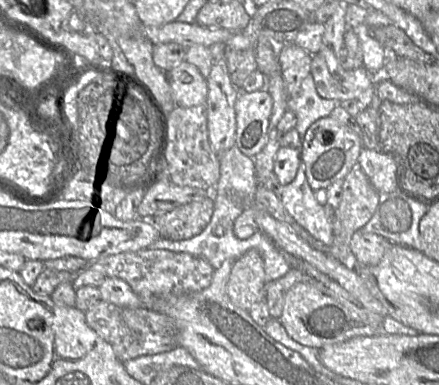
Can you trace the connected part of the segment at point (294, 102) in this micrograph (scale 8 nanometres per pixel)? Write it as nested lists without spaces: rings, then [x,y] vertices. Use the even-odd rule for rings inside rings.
[[[309,74],[301,84],[300,92],[295,97],[288,97],[287,107],[297,117],[296,129],[304,137],[308,128],[318,119],[330,116],[340,101],[322,98],[316,91],[312,76]]]

